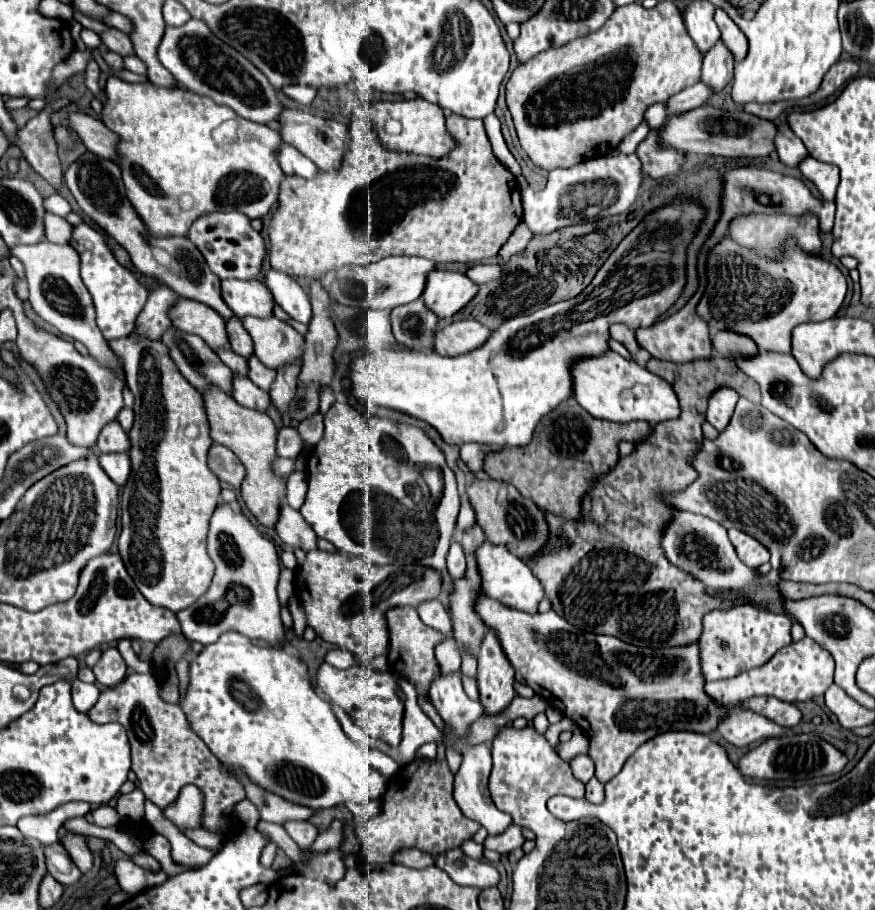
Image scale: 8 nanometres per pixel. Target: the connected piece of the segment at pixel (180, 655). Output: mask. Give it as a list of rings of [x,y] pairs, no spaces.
[[[174,633],[164,637],[156,643],[152,651],[152,663],[154,663],[154,675],[158,683],[168,685],[170,681],[170,667],[174,667],[180,659],[194,659],[196,653],[192,651],[192,641],[188,641],[182,633]]]

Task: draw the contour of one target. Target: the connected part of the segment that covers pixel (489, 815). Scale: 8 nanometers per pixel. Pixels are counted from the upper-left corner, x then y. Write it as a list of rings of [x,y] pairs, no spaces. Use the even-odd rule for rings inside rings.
[[[486,743],[468,747],[466,753],[462,755],[462,765],[454,775],[454,799],[466,817],[476,819],[488,833],[496,835],[512,825],[512,817],[504,811],[498,811],[498,807],[490,799],[490,791],[488,791],[490,769],[492,769],[492,757],[490,757],[490,747]]]

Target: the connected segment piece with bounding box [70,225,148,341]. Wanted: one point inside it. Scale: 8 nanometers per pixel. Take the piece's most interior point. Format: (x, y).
(118, 297)

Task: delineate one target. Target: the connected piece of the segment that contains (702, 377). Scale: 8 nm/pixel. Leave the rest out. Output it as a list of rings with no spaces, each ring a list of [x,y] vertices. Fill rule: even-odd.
[[[722,355],[684,365],[650,357],[646,367],[674,387],[682,405],[680,417],[660,423],[646,443],[636,445],[632,455],[620,457],[618,465],[582,501],[582,521],[574,523],[546,513],[550,539],[540,559],[526,563],[544,583],[552,609],[574,627],[658,649],[698,641],[702,615],[724,609],[720,603],[726,605],[726,601],[710,597],[700,579],[692,579],[692,575],[672,567],[664,559],[664,551],[660,551],[660,523],[676,507],[664,503],[660,491],[684,491],[688,483],[694,483],[696,469],[692,467],[692,459],[704,439],[702,423],[706,421],[712,393],[720,387],[730,387],[740,397],[760,403],[760,389],[754,379],[748,375],[742,377],[734,361]],[[614,537],[620,543],[614,543]]]

